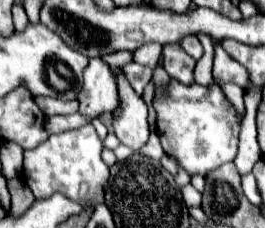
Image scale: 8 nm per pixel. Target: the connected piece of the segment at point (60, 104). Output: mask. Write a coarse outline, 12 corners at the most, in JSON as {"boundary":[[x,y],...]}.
{"boundary":[[36,97],[38,107],[50,115],[78,111],[78,101]]}

